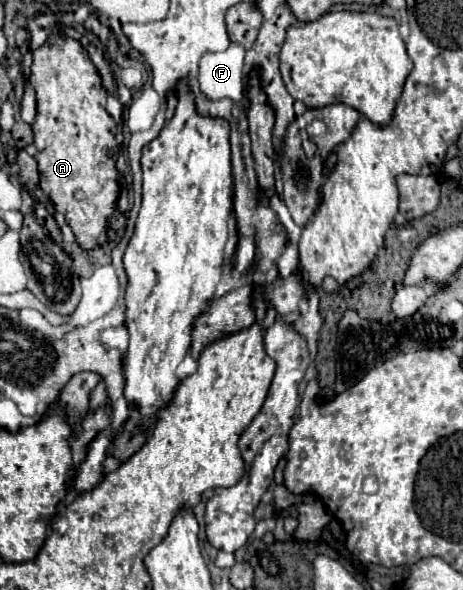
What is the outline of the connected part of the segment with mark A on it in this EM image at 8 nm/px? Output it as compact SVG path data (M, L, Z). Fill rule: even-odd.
M54 31L46 43L38 49L32 51L34 63L32 63L32 75L30 75L30 85L34 85L36 91L36 119L32 125L34 131L34 145L36 145L36 155L34 159L38 161L38 171L40 171L40 187L48 195L50 203L54 205L54 211L64 213L68 225L72 227L80 247L92 249L96 243L102 243L106 239L106 231L114 219L116 213L116 199L118 199L118 171L116 171L116 157L120 153L114 131L116 123L114 119L106 113L106 89L100 83L100 75L94 69L86 49L66 37L60 31ZM82 191L84 197L76 199L74 193Z

